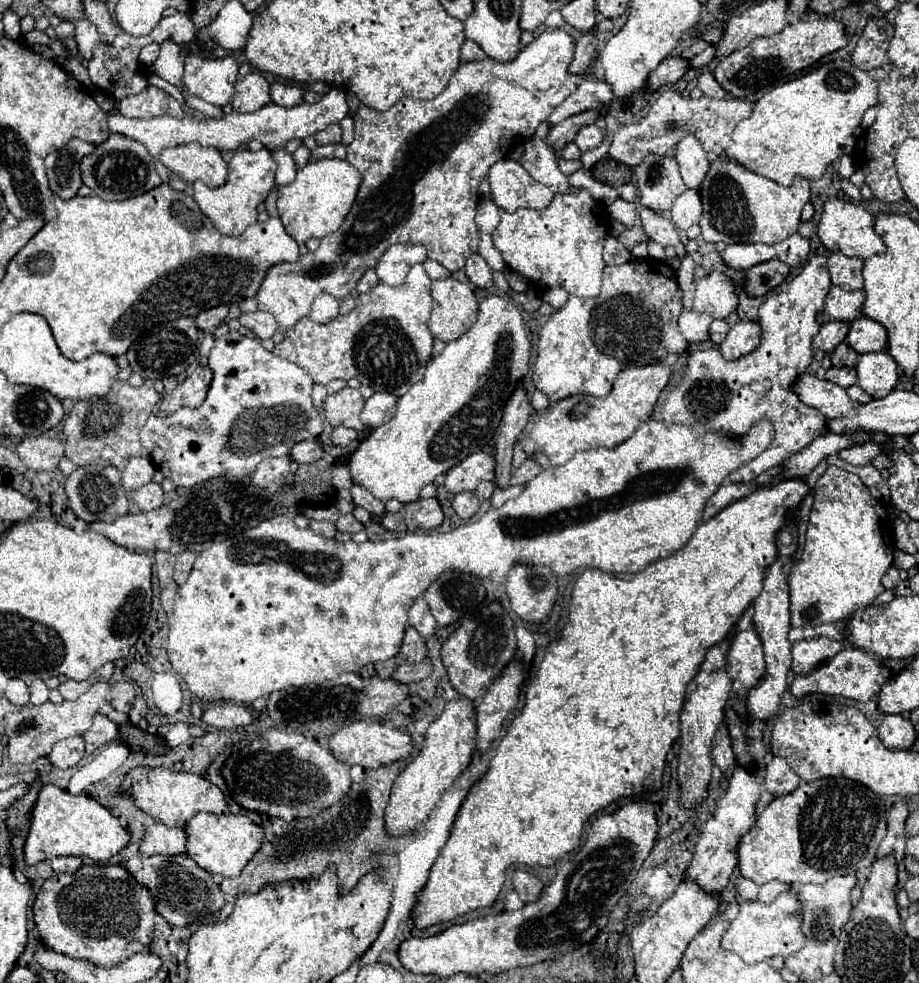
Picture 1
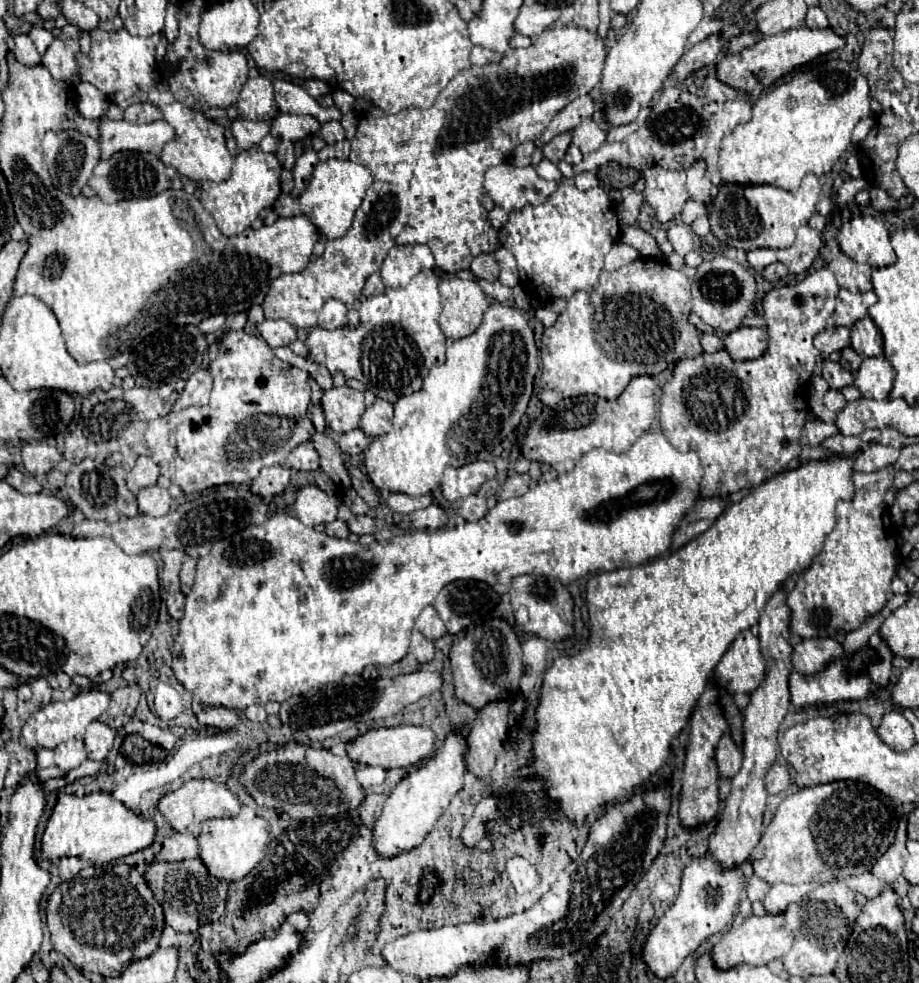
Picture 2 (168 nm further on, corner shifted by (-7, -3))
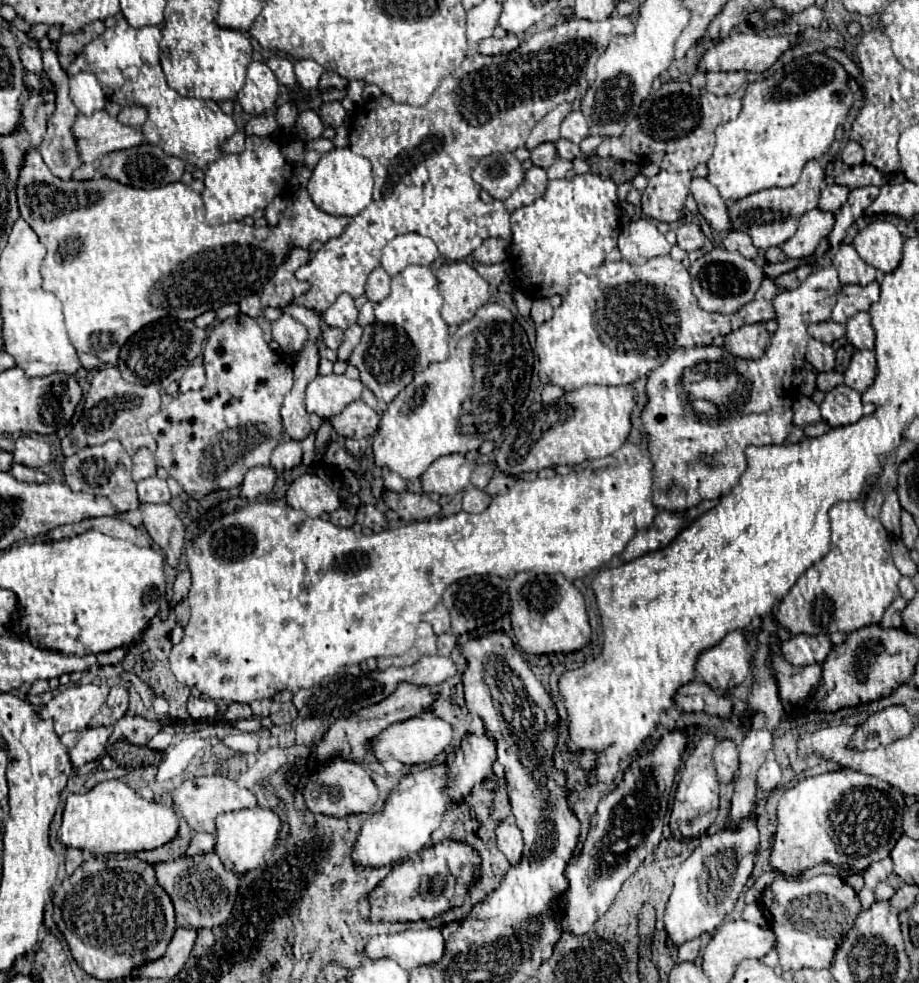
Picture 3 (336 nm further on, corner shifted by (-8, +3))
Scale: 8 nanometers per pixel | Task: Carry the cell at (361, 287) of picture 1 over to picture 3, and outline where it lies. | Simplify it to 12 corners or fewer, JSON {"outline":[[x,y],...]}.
{"outline":[[383,267],[369,273],[365,295],[381,301],[389,295],[391,277]]}

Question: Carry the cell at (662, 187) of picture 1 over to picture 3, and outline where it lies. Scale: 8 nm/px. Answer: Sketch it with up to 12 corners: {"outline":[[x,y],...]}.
{"outline":[[659,171],[641,211],[657,221],[681,219],[691,173]]}

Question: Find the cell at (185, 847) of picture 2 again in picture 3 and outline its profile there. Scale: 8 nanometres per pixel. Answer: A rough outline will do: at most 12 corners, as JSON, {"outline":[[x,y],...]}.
{"outline":[[193,833],[185,855],[211,851],[211,833]]}

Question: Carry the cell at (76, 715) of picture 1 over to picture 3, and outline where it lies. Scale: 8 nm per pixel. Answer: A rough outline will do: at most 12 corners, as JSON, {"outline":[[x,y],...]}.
{"outline":[[73,685],[43,705],[55,733],[85,729],[103,703],[97,685]]}

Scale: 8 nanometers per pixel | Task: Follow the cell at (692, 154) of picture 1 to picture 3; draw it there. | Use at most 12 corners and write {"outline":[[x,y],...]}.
{"outline":[[693,177],[699,213],[717,231],[729,231],[727,203],[717,187]]}

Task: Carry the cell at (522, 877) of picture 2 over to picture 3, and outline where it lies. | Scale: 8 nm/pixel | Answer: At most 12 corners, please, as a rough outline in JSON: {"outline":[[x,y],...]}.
{"outline":[[501,821],[497,847],[509,865],[517,865],[523,855],[521,831]]}

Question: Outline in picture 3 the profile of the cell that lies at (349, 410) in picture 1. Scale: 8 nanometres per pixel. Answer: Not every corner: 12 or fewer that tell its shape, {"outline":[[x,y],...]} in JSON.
{"outline":[[317,375],[307,387],[307,411],[321,419],[361,399],[363,383]]}

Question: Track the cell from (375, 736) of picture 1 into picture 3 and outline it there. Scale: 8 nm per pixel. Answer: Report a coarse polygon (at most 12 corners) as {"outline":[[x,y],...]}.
{"outline":[[425,711],[381,731],[369,751],[405,765],[429,763],[451,725]]}

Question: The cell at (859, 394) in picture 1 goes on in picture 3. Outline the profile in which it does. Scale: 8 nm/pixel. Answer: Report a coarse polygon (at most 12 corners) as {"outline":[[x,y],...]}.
{"outline":[[839,371],[819,373],[817,387],[831,391],[843,383],[843,373]]}

